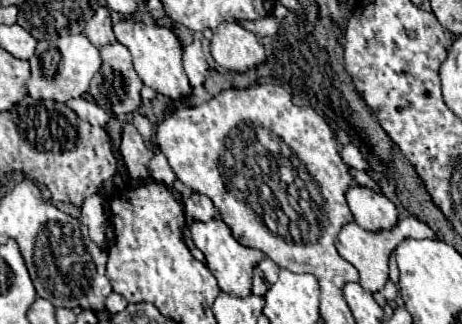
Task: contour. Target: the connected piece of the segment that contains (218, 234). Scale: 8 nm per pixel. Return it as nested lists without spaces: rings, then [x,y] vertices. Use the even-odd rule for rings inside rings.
[[[214,218],[210,222],[194,222],[190,226],[190,232],[192,232],[192,240],[196,244],[196,248],[200,252],[204,252],[206,256],[206,266],[210,268],[210,272],[216,276],[218,280],[218,286],[228,292],[228,294],[250,294],[250,286],[252,286],[252,270],[258,262],[264,260],[264,254],[260,250],[254,250],[254,248],[248,248],[248,246],[242,246],[240,242],[234,240],[232,232],[228,230],[228,226],[220,220],[220,218]]]

